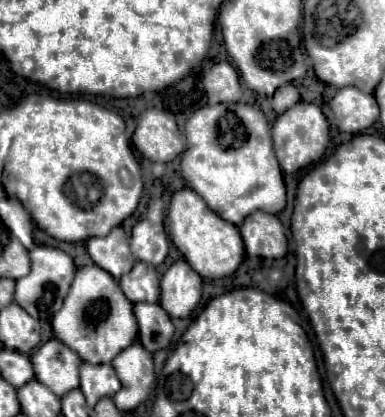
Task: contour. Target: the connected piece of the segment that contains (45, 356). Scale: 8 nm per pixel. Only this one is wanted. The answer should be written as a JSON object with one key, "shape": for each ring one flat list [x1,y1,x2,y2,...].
{"shape":[[50,338,48,342,44,342,32,354,36,380,52,388,56,396,64,396,66,392,70,392,80,384,80,378,78,378,80,364,82,364,80,356,56,338]]}

